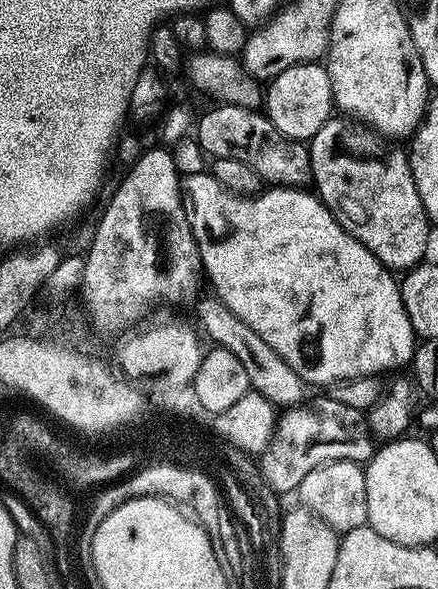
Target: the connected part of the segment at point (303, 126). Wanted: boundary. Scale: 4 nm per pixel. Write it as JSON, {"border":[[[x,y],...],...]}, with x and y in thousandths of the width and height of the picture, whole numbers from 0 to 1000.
{"border":[[[735,105],[674,107],[630,127],[605,148],[605,194],[612,202],[651,226],[651,233],[669,233],[705,239],[760,200],[760,151],[753,149],[751,124]]]}

